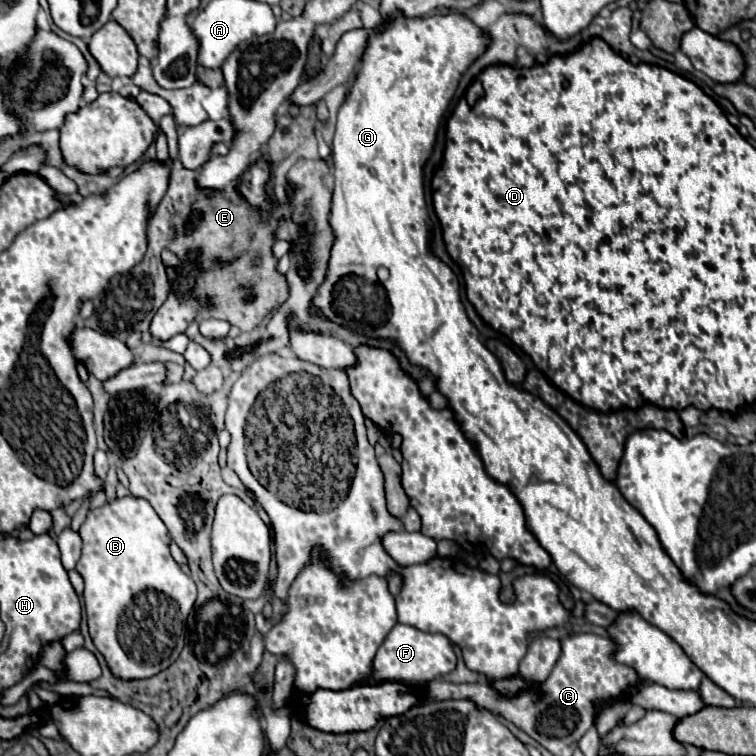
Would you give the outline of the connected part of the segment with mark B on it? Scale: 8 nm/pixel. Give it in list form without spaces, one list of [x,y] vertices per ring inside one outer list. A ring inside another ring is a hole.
[[[126,496],[90,510],[80,536],[84,546],[76,570],[84,578],[88,632],[96,650],[120,680],[156,676],[180,656],[186,618],[196,600],[196,584],[170,556],[164,522],[146,500]],[[154,590],[164,590],[164,594]]]

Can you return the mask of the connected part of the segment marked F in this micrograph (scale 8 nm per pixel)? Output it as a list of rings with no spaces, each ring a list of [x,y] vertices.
[[[396,624],[390,634],[386,636],[384,644],[380,646],[374,658],[374,676],[368,682],[382,682],[382,680],[396,680],[406,684],[420,684],[442,678],[456,668],[456,654],[452,650],[450,640],[444,634],[430,634],[422,632],[414,626]]]

